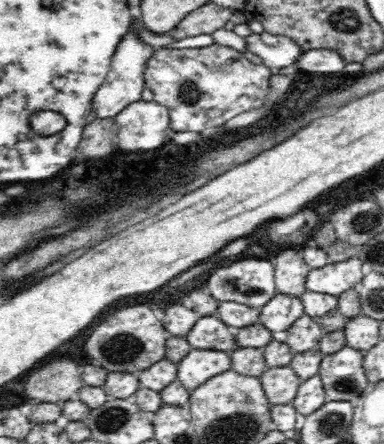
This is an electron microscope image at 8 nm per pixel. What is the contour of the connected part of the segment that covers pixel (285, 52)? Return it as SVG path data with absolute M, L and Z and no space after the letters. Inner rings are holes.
M266 30L262 33L251 33L245 37L245 51L250 51L261 58L262 64L267 68L289 69L297 67L299 58L303 55L304 49L290 37L284 35L273 35Z

